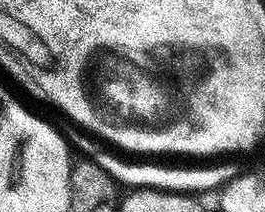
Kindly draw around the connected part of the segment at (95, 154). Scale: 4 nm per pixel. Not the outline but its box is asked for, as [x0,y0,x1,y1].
[69,130,238,194]

